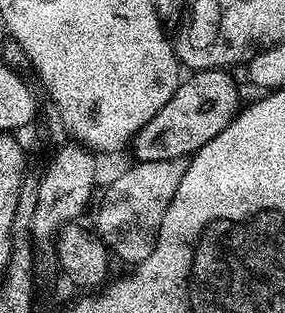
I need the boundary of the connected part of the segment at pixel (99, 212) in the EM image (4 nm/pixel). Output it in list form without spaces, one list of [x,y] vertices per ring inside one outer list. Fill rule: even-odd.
[[[187,159],[136,162],[135,167],[121,172],[104,189],[103,200],[95,211],[93,231],[114,258],[116,255],[123,263],[138,265],[153,253],[165,209],[169,209],[169,201],[173,201],[173,193],[177,193],[187,165]]]

